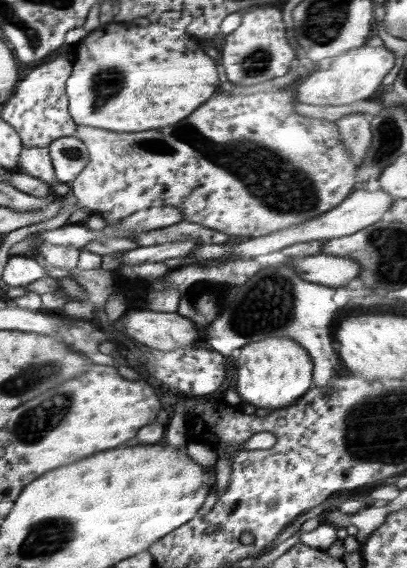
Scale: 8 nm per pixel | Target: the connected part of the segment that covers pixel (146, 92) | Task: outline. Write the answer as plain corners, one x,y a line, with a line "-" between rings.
109,23
87,33
74,46
72,71
66,80
68,111
75,124
104,128
113,132
141,132
175,124
209,100
223,79
218,59
209,58
185,33
163,24
121,26

